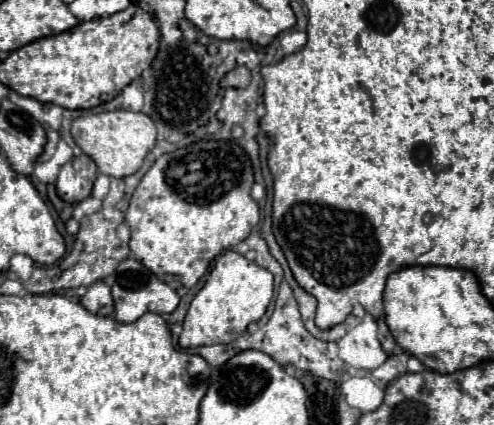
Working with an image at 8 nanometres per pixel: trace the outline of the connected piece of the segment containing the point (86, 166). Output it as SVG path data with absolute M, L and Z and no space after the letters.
M86 154L74 156L60 168L56 180L56 192L64 202L78 204L78 200L90 196L90 188L94 186L94 176L96 176L94 160L88 158Z

